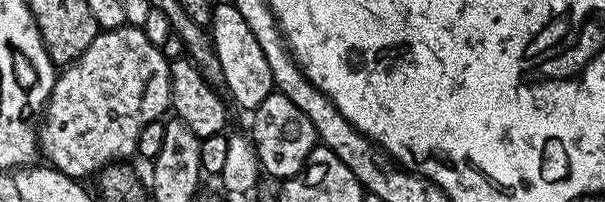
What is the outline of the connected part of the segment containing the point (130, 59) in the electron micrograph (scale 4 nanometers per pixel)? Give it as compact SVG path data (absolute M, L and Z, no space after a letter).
M123 25L120 29L105 29L97 32L96 38L90 43L90 47L86 47L86 51L82 51L82 55L77 57L75 62L69 64L57 76L52 93L48 97L48 104L42 114L42 120L38 125L38 149L51 168L57 169L60 173L65 173L68 177L77 179L85 179L91 175L99 174L101 169L113 163L124 163L129 160L128 156L133 156L136 153L136 144L142 135L142 127L151 121L159 121L167 114L170 109L170 102L172 100L172 92L170 91L170 71L168 70L170 62L164 56L164 50L161 46L150 43L150 39L146 39L143 28L134 25Z

